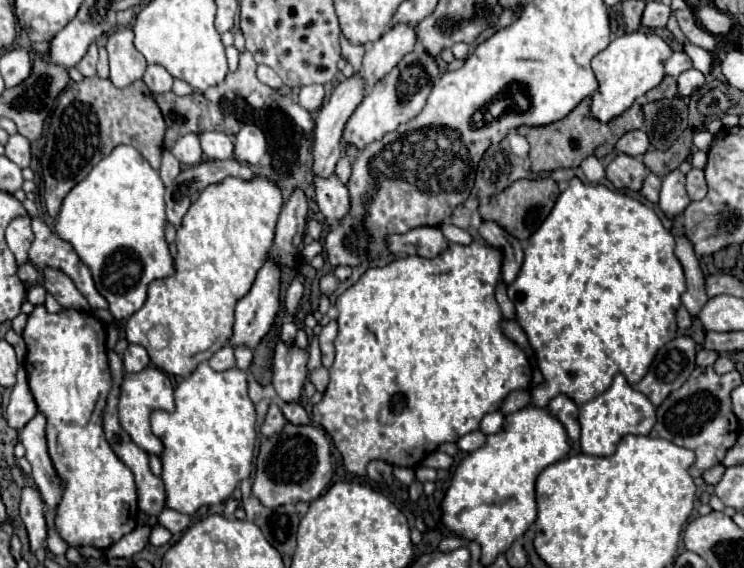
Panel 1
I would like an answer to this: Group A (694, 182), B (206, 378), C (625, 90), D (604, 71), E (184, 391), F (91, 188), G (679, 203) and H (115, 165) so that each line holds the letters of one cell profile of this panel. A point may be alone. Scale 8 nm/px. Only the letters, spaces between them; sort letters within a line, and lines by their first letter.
A
B E
C D
F H
G

